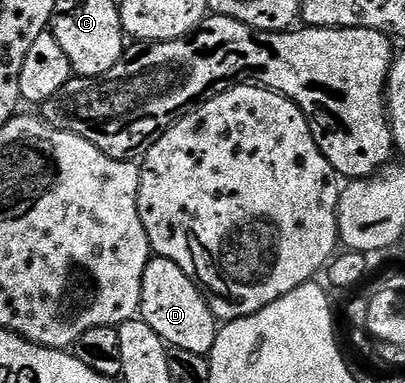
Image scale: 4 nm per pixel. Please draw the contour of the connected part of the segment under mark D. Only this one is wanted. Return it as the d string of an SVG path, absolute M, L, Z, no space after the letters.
M153 255L148 261L146 274L142 274L142 298L138 316L169 348L190 350L193 354L207 356L216 341L218 321L210 310L208 297L188 277L186 270L170 262L170 258Z

